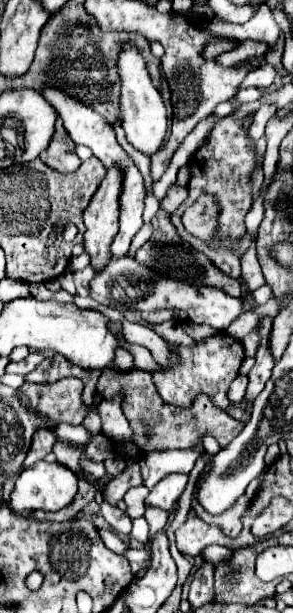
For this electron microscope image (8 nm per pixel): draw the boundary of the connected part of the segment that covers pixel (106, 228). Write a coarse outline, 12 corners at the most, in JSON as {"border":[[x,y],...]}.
{"border":[[106,172],[82,218],[84,252],[102,272],[118,232],[122,176]]}

